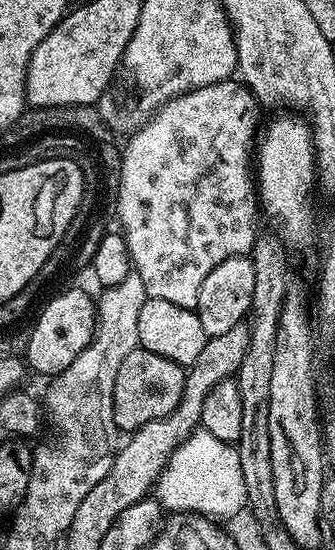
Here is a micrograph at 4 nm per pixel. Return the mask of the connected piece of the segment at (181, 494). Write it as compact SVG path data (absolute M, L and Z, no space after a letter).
M205 427L198 428L181 443L175 454L171 454L167 466L158 474L155 496L164 509L173 512L191 512L210 518L232 518L249 503L236 447L215 438Z

